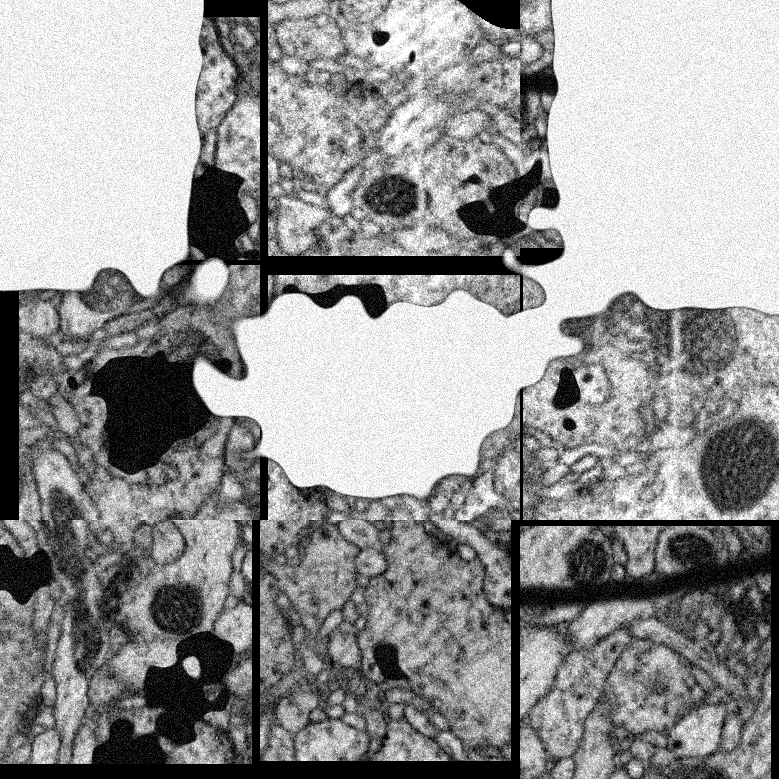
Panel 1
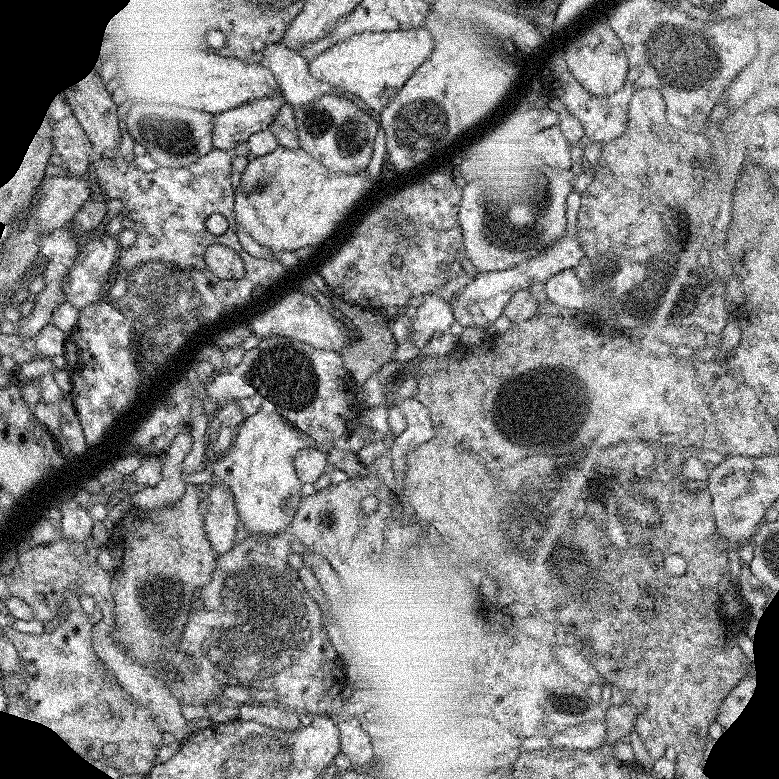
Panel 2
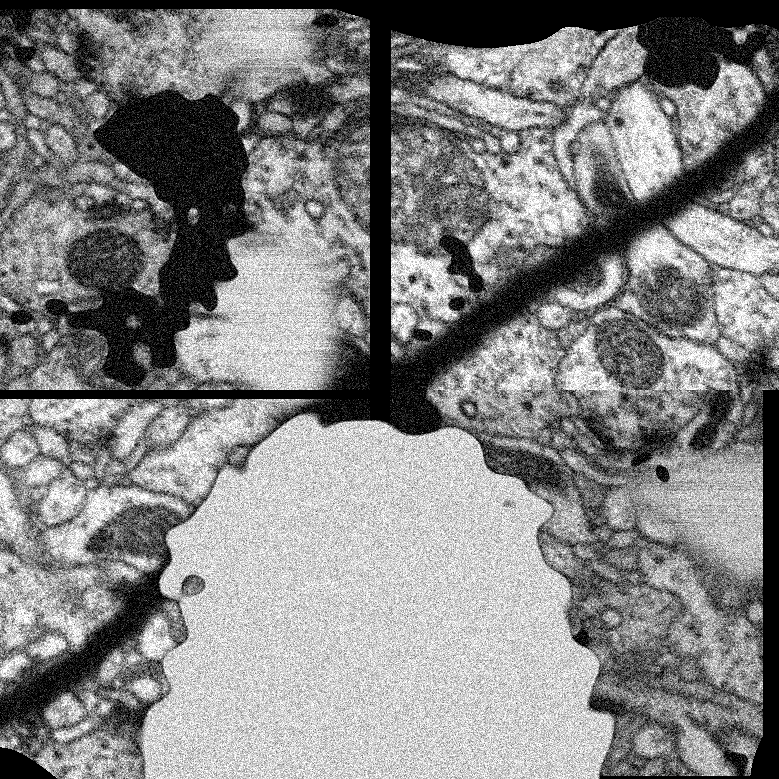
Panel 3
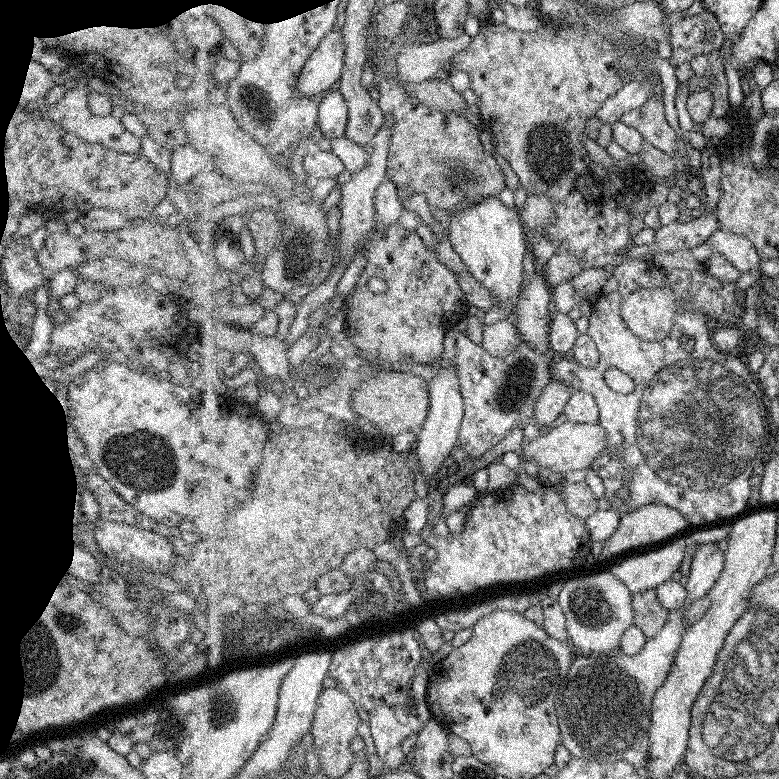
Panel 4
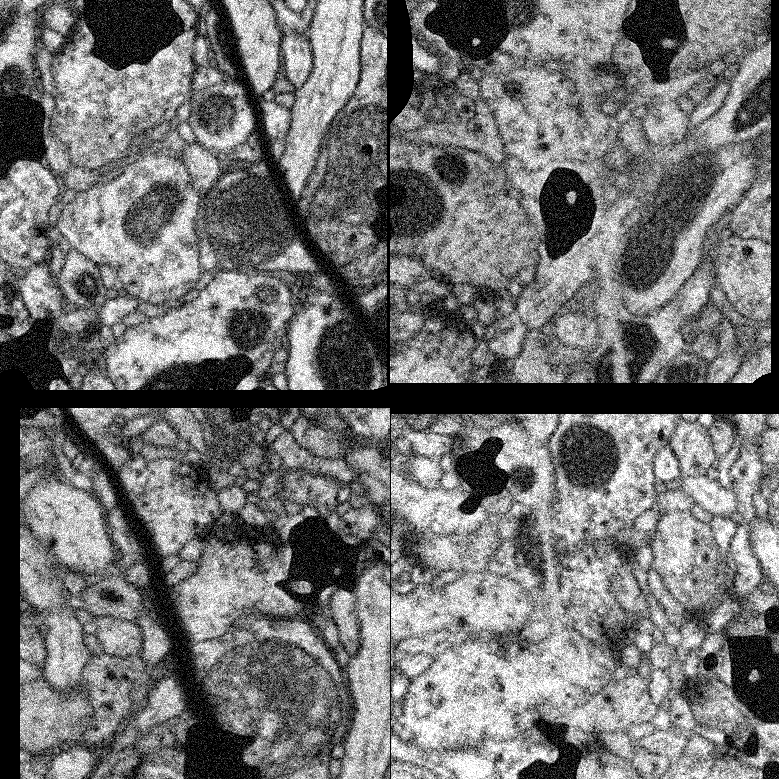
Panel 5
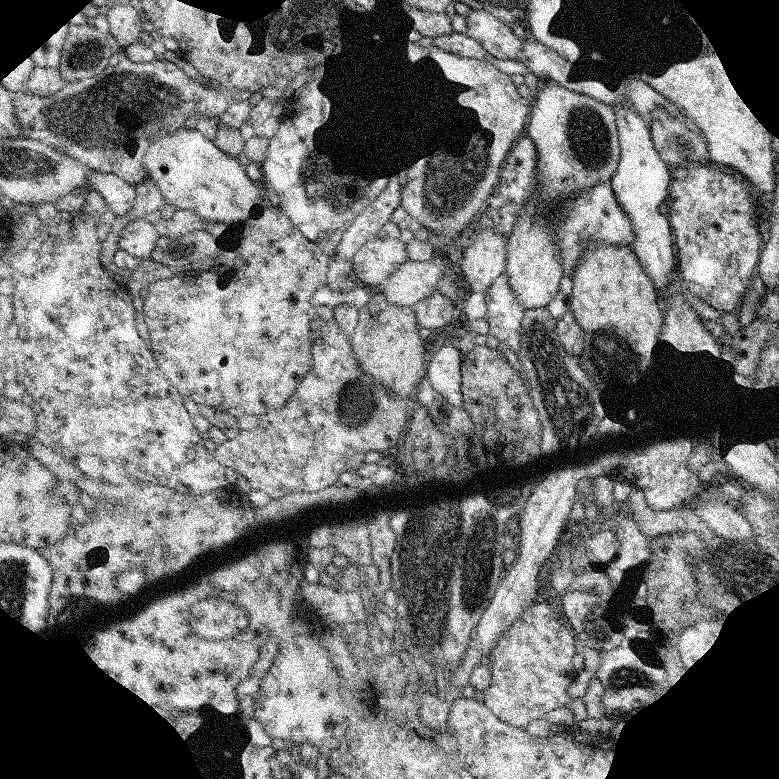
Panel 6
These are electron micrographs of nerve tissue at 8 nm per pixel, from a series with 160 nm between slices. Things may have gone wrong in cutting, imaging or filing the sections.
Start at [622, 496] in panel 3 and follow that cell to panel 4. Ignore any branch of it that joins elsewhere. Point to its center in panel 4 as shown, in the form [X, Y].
[389, 725]

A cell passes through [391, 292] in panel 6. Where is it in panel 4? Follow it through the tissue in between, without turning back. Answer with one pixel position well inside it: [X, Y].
[501, 339]

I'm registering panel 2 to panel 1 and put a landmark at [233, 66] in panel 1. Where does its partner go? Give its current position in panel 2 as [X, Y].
[63, 348]

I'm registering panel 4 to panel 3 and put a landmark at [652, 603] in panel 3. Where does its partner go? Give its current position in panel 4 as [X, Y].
[295, 757]

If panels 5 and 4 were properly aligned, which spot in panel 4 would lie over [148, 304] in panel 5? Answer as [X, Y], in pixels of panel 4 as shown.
[506, 777]

